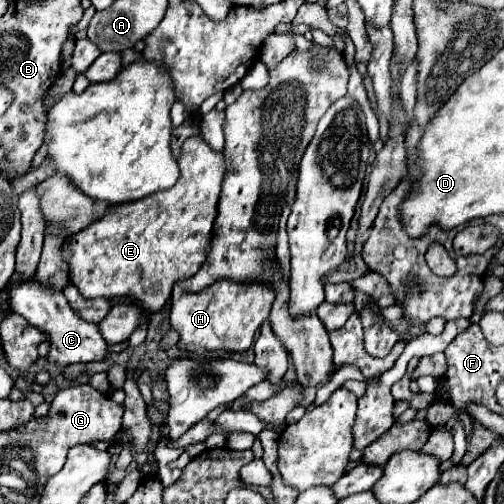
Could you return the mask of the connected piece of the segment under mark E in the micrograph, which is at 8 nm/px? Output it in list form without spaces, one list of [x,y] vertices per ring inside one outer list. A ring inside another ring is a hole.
[[[197,136],[185,140],[179,168],[181,176],[173,188],[121,206],[109,206],[101,220],[71,236],[73,242],[65,248],[69,280],[85,298],[131,294],[145,310],[157,312],[169,302],[175,280],[189,278],[201,268],[213,240],[227,160],[223,152],[211,150],[211,146]]]

